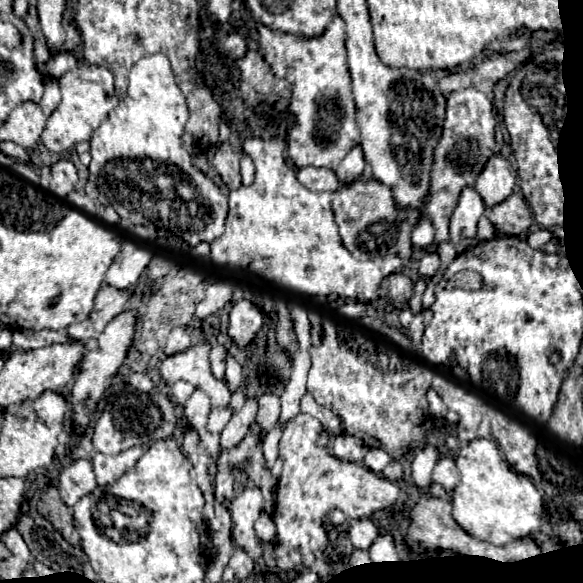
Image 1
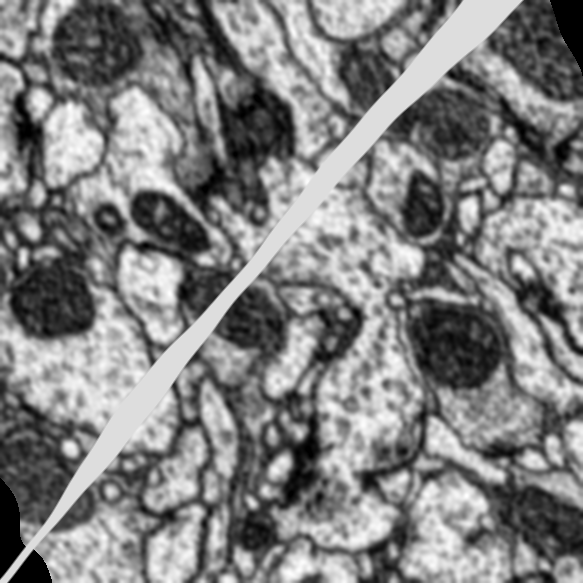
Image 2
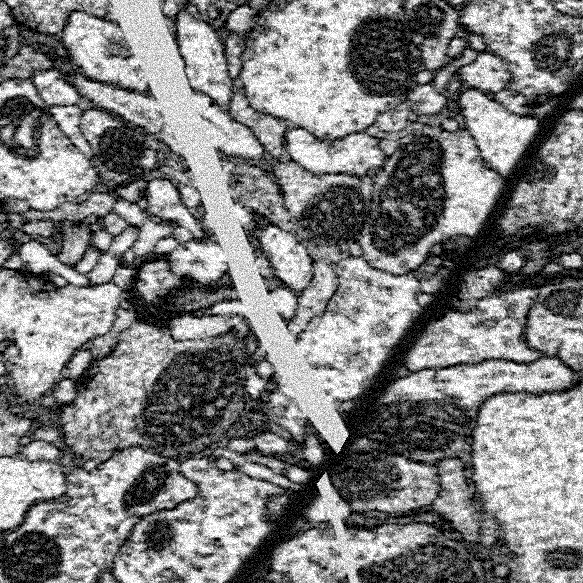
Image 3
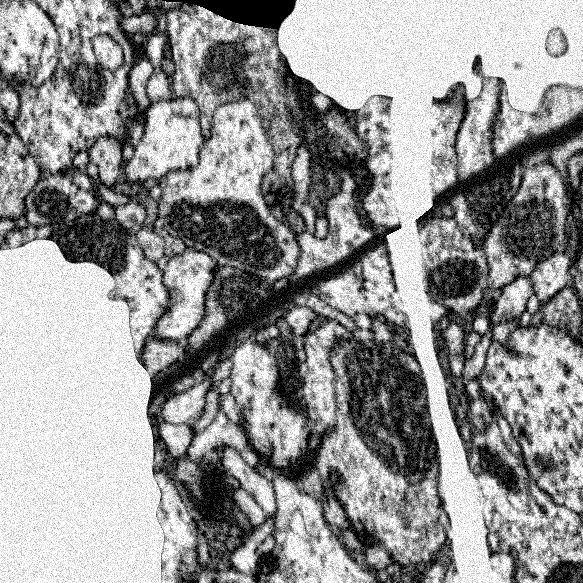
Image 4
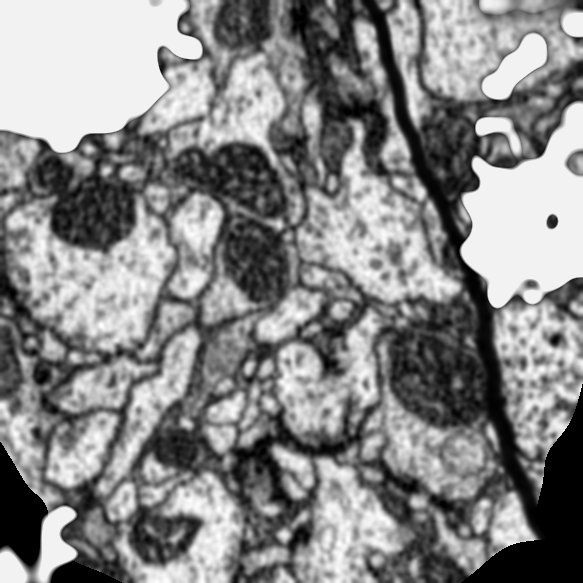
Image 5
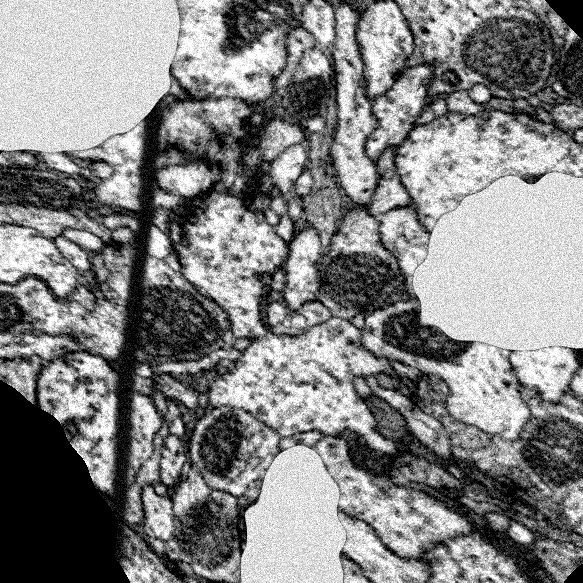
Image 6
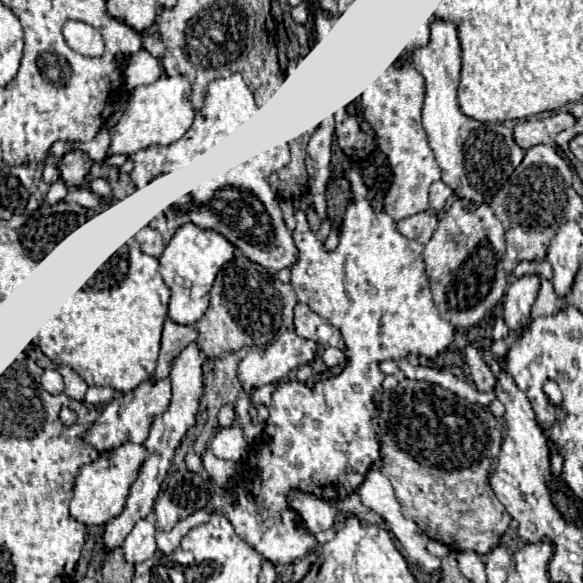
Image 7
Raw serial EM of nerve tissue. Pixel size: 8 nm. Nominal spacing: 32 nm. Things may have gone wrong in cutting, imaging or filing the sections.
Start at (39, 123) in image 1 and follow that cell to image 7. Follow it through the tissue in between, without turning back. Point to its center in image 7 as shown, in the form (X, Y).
(73, 170)

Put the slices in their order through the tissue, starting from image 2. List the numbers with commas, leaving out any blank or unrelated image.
2, 7, 6, 5, 4, 3, 1

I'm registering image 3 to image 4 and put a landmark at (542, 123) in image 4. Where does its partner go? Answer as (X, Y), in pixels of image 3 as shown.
(528, 442)

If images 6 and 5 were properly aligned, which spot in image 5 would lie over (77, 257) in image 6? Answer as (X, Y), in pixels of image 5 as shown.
(482, 507)

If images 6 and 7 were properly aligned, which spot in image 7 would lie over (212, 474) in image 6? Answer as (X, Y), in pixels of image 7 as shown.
(496, 248)

